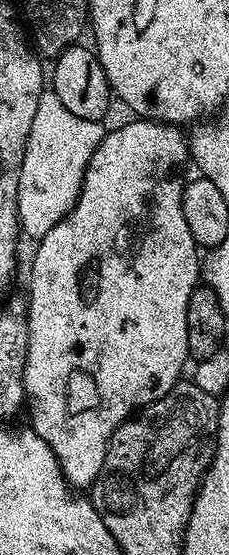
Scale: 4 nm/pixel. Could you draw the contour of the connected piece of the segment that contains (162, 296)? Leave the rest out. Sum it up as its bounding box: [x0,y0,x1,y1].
[24,120,200,488]

